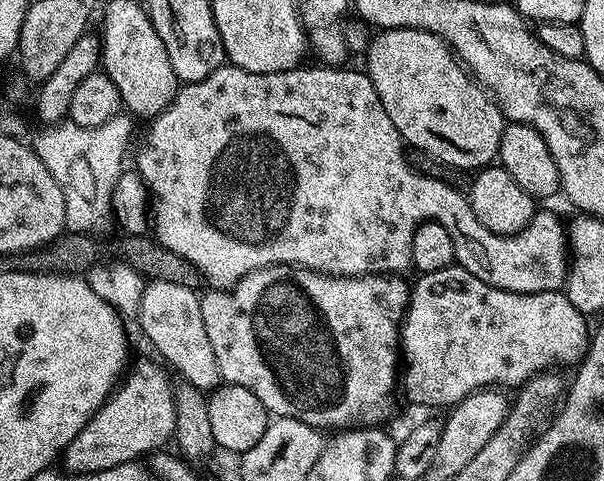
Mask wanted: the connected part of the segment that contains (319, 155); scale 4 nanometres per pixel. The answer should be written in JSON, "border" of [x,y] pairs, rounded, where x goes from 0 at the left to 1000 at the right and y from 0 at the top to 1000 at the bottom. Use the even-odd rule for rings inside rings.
{"border":[[[373,131],[339,164],[298,175],[280,222],[267,231],[263,241],[248,245],[245,260],[250,262],[245,264],[243,279],[238,281],[237,295],[224,318],[222,349],[230,370],[243,383],[253,491],[275,518],[300,530],[300,538],[320,547],[331,578],[348,599],[384,601],[406,572],[447,551],[487,551],[497,559],[517,559],[520,568],[541,568],[546,576],[654,572],[667,563],[661,559],[680,551],[684,489],[690,472],[705,459],[730,464],[730,472],[743,480],[743,497],[750,497],[755,545],[770,563],[790,572],[796,588],[810,588],[816,597],[851,609],[887,609],[934,599],[942,557],[942,484],[934,462],[932,468],[925,462],[922,445],[887,441],[879,462],[861,484],[848,484],[844,493],[810,480],[810,472],[803,472],[783,447],[783,430],[772,399],[758,401],[750,387],[680,351],[679,339],[674,337],[675,312],[671,308],[667,285],[657,272],[657,264],[651,264],[651,247],[644,247],[637,214],[631,214],[606,150],[594,146],[593,152],[591,146],[581,143],[583,139],[508,141],[497,139],[464,152],[421,152]]]}

